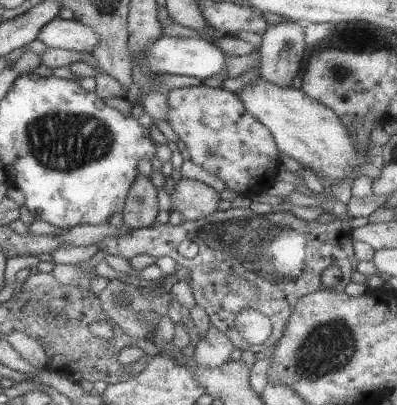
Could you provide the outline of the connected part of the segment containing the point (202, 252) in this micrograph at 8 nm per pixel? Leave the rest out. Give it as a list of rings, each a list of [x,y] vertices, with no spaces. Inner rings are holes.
[[[226,209],[226,211],[212,212],[210,215],[199,217],[195,220],[186,220],[180,225],[172,225],[171,223],[154,223],[150,226],[141,228],[131,228],[131,231],[115,235],[114,237],[103,237],[93,244],[98,244],[100,250],[105,250],[106,255],[119,255],[128,260],[134,255],[146,253],[152,257],[171,257],[177,263],[177,267],[187,268],[190,281],[187,285],[191,289],[191,294],[196,304],[201,305],[208,314],[209,323],[218,331],[230,339],[233,347],[241,350],[248,350],[252,353],[261,352],[266,354],[269,346],[272,345],[281,335],[284,324],[288,321],[289,315],[292,313],[293,307],[300,297],[307,293],[312,293],[324,289],[319,280],[319,275],[328,265],[335,265],[340,268],[342,277],[339,283],[334,286],[334,291],[342,291],[347,283],[350,283],[350,277],[355,271],[357,259],[353,252],[353,239],[351,232],[344,231],[340,226],[341,220],[334,221],[306,221],[299,220],[298,217],[288,212],[276,213],[256,213],[248,209]],[[188,239],[197,245],[197,254],[194,259],[184,258],[176,252],[176,246],[180,241]],[[227,275],[239,275],[251,283],[257,291],[259,291],[259,299],[245,300],[236,294],[233,294],[227,286]],[[251,307],[257,309],[270,319],[271,334],[263,341],[262,344],[252,345],[248,343],[235,328],[233,319],[241,309]]]

